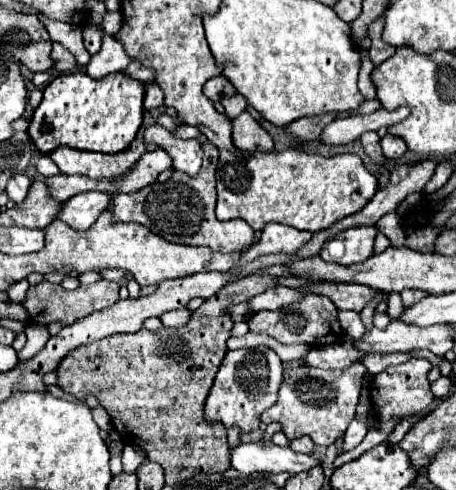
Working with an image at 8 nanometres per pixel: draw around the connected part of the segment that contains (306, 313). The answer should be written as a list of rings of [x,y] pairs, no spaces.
[[[306,293],[300,301],[290,303],[276,311],[258,311],[248,317],[248,327],[254,333],[266,333],[276,341],[290,345],[290,343],[306,343],[306,345],[328,345],[342,339],[342,329],[338,323],[338,309],[334,303],[318,293]]]

